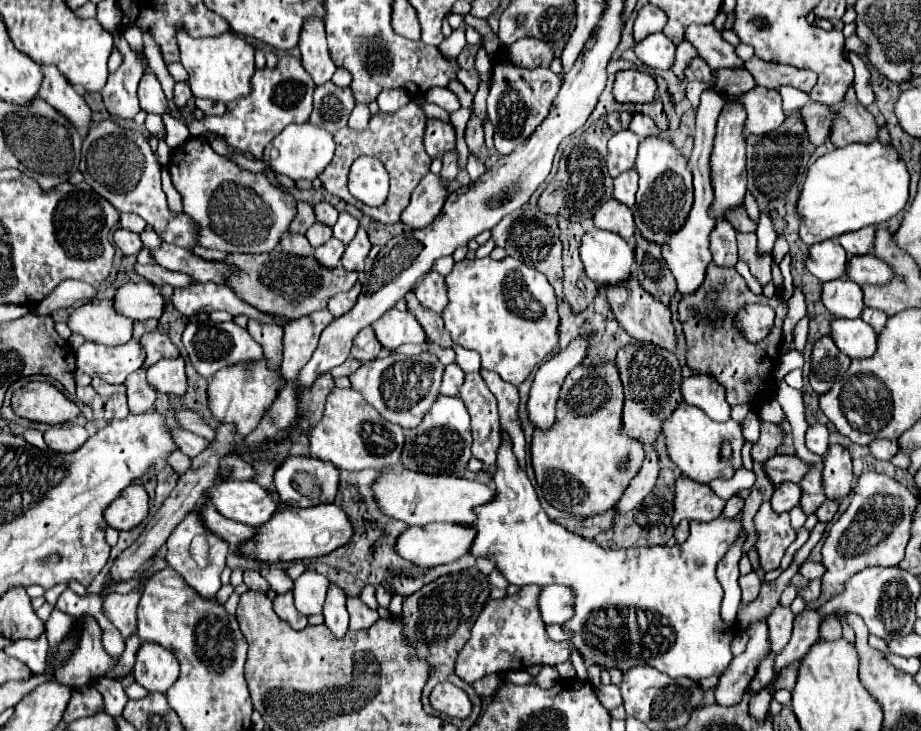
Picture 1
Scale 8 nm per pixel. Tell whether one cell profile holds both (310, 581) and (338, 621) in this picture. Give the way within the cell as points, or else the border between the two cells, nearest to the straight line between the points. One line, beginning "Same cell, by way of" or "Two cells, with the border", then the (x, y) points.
Two cells, with the border (321, 613), (323, 611), (323, 606), (327, 597), (327, 592), (331, 584)

